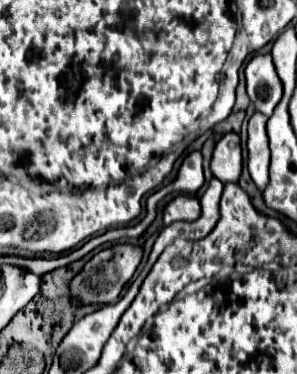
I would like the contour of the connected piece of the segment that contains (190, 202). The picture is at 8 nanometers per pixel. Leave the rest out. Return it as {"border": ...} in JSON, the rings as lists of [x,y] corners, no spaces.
{"border":[[[177,195],[163,213],[163,223],[171,225],[175,221],[195,221],[201,215],[201,205],[197,197]]]}

